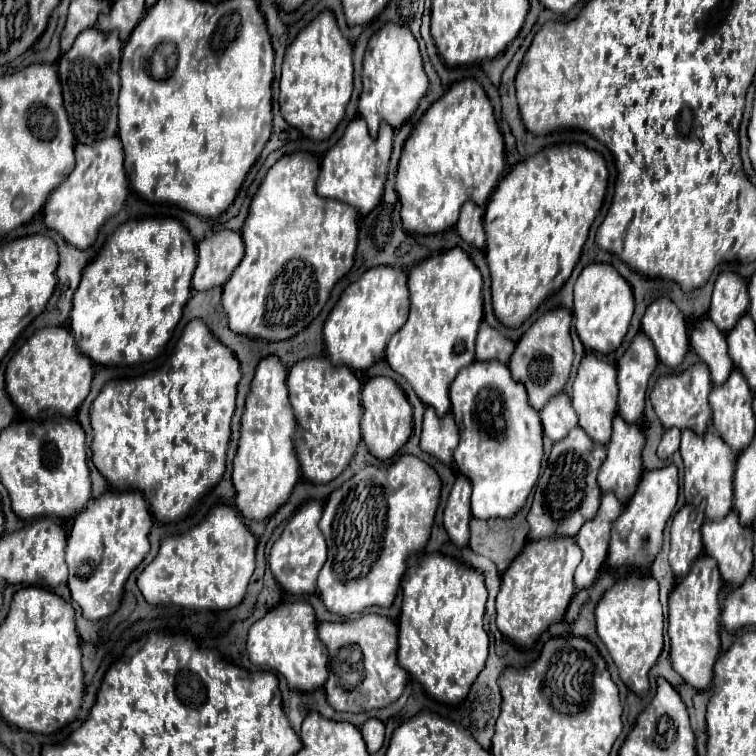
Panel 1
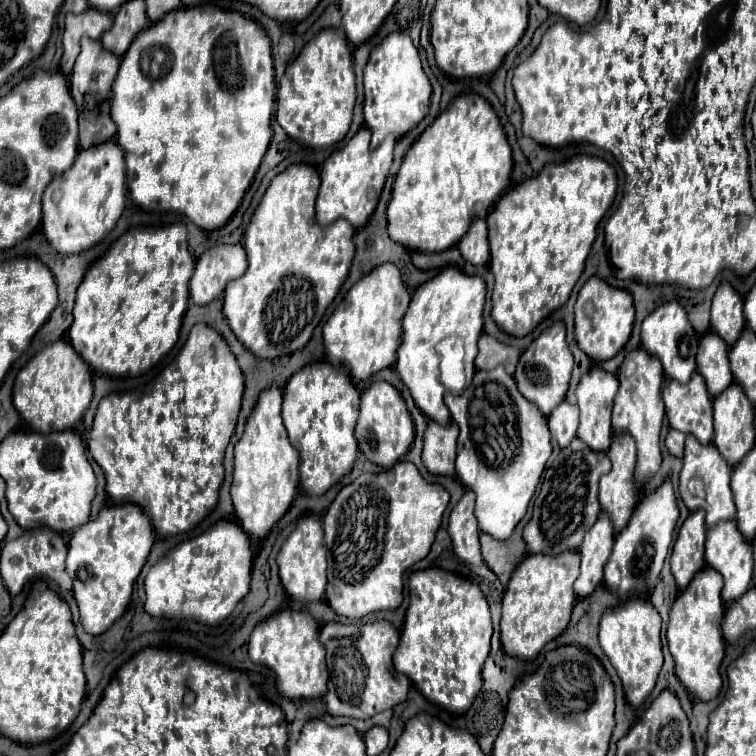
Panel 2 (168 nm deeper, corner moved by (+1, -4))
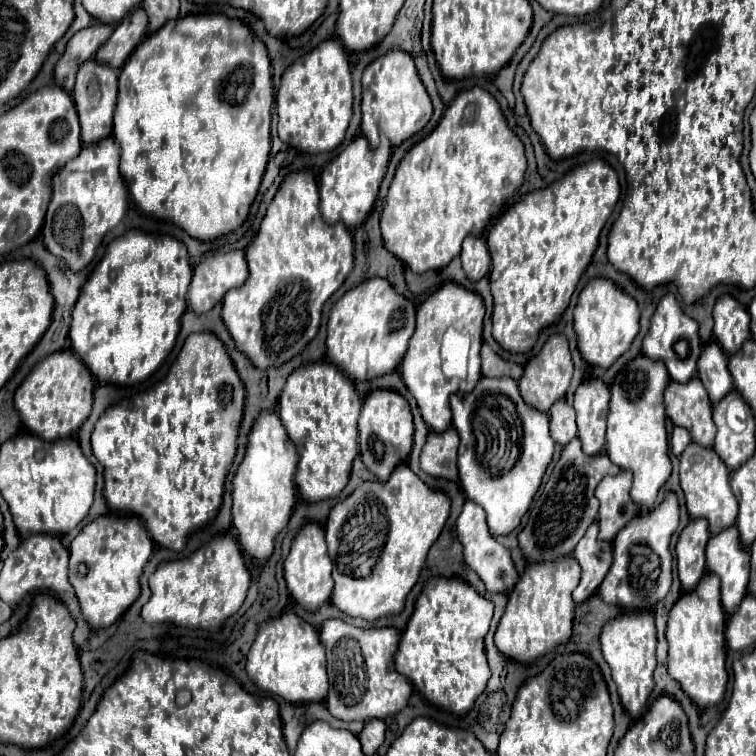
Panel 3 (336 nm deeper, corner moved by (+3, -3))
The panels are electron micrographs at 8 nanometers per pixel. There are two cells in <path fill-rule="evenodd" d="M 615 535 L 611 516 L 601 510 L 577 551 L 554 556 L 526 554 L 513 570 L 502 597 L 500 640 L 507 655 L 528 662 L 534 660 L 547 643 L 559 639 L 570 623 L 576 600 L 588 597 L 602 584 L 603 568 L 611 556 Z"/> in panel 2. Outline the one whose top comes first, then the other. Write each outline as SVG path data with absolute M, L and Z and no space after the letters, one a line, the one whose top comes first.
M601 510L598 519L585 533L577 550L580 555L580 572L575 580L574 593L578 600L588 597L602 584L603 568L611 556L615 535L611 516Z
M576 550L554 556L526 554L519 562L502 597L500 640L507 655L528 662L534 660L547 643L559 639L576 605L574 584L579 572L580 555Z

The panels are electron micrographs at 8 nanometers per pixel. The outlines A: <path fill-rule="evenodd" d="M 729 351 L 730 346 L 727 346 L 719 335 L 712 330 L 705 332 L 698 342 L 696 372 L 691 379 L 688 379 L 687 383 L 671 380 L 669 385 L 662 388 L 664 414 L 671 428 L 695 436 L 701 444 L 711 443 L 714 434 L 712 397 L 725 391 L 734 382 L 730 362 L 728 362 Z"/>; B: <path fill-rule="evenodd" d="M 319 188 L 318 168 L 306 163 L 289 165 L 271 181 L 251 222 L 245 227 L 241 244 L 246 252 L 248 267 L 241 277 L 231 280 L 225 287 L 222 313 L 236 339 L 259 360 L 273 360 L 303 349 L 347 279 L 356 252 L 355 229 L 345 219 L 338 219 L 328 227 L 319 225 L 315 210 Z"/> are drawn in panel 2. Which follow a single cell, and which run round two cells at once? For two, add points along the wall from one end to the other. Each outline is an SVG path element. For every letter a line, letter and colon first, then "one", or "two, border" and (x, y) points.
A: two, border (695, 372), (702, 377), (707, 392), (711, 397)
B: one

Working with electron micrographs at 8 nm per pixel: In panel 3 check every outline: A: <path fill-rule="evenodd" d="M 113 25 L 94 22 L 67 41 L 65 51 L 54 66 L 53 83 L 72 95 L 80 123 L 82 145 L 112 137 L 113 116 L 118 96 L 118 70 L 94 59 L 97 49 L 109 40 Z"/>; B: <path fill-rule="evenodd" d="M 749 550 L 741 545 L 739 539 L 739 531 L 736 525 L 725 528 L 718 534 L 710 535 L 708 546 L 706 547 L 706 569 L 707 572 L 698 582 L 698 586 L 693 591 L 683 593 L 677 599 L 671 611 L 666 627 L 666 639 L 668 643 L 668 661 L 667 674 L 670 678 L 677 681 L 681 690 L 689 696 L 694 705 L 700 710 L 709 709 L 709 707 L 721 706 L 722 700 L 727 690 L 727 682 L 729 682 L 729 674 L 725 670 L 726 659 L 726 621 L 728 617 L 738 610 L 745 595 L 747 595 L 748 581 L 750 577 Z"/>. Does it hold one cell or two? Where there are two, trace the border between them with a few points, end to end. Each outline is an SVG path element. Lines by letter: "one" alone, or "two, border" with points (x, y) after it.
A: two, border (93, 59), (85, 61), (77, 69), (71, 93)
B: two, border (707, 571), (709, 570), (719, 579), (720, 601), (728, 616)

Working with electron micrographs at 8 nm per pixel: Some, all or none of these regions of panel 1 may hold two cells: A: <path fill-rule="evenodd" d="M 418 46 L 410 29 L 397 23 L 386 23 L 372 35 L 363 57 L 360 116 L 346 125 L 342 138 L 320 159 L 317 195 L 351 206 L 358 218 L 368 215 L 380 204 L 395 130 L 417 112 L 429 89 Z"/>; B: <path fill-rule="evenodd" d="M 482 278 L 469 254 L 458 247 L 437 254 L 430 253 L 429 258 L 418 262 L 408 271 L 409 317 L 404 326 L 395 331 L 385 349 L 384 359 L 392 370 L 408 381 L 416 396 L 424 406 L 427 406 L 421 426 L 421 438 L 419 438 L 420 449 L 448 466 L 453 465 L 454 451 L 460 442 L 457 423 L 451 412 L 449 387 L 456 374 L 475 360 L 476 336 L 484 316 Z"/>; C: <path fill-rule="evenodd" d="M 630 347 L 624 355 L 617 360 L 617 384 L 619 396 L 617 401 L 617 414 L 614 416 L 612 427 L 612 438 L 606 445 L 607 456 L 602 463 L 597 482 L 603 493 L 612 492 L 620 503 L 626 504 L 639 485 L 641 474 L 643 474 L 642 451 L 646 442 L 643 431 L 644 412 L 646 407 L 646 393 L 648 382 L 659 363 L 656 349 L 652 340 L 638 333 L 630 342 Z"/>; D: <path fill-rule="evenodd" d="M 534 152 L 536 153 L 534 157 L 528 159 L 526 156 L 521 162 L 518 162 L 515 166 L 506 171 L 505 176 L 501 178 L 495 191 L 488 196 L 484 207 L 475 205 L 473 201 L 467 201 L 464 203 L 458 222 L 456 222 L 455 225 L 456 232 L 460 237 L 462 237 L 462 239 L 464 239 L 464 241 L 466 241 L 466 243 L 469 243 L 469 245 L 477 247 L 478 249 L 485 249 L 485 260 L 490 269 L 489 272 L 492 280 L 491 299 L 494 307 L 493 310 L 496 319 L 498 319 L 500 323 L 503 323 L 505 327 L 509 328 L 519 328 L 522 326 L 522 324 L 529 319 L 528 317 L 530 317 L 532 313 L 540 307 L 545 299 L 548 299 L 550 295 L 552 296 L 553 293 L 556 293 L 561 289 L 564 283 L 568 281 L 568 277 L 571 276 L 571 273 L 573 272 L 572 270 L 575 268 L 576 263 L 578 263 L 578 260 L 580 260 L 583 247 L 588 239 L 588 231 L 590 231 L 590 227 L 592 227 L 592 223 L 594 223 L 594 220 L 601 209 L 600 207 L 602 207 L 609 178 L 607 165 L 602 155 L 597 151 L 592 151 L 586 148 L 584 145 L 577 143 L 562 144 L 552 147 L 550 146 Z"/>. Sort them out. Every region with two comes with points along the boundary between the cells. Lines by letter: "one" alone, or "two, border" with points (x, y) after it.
A: two, border (360, 115), (372, 137), (377, 134), (378, 129), (384, 123), (395, 129)
B: two, border (427, 406), (431, 406), (439, 415), (450, 412)
C: two, border (616, 414), (627, 422), (639, 423), (641, 425)
D: two, border (484, 207), (482, 218), (485, 234), (484, 248)

